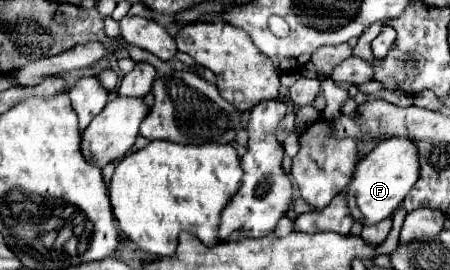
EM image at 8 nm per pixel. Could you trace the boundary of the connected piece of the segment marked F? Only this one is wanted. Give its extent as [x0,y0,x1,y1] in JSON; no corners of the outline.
[347,138,419,226]

